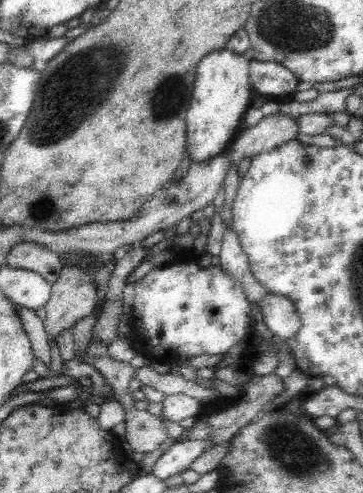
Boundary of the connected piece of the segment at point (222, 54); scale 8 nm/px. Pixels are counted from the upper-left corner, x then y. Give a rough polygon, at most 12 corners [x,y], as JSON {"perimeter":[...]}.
{"perimeter":[[229,49],[197,65],[191,163],[222,154],[249,103],[250,61]]}

